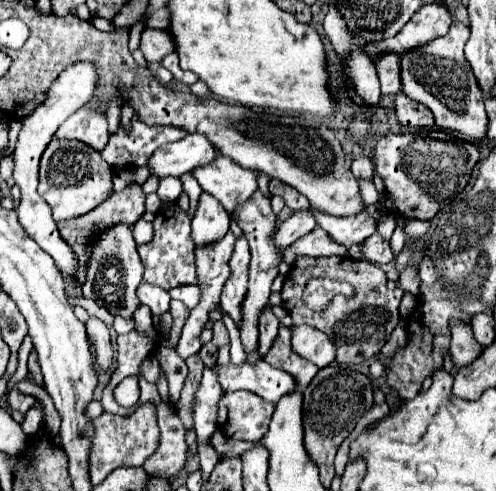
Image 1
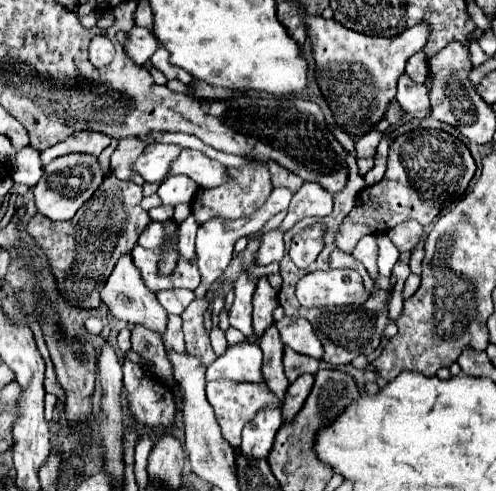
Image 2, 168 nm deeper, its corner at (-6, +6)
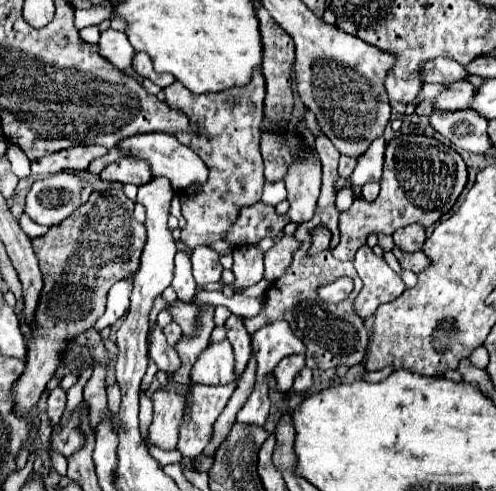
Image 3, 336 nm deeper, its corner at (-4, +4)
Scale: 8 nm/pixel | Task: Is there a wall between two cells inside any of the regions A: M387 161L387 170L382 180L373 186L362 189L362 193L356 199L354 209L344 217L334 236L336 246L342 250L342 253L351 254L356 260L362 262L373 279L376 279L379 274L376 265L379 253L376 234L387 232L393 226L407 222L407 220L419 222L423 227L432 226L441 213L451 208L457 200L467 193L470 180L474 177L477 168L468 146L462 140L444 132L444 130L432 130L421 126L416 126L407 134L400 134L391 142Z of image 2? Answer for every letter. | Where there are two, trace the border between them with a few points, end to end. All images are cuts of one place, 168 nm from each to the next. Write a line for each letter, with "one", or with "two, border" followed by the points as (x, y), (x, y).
A: two, border (375, 234), (367, 233), (364, 235), (355, 244), (351, 253)

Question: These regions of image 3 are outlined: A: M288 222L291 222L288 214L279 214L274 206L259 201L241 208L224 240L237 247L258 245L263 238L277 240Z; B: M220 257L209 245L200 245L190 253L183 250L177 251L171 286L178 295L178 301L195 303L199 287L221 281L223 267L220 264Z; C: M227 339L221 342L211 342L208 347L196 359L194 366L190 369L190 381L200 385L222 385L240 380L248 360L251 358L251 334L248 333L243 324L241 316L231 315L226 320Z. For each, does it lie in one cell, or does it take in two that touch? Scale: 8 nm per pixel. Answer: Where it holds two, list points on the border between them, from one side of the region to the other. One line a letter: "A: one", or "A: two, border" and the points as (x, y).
A: one
B: two, border (190, 253), (191, 272), (193, 280), (198, 287)
C: two, border (227, 338), (234, 357), (234, 381)

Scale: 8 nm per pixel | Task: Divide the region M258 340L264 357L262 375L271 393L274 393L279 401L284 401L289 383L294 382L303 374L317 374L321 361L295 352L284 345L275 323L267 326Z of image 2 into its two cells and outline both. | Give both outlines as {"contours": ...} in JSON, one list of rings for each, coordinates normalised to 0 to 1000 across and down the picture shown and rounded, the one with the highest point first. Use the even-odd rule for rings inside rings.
{"contours":[[[[554,658],[536,666],[526,688],[520,690],[528,711],[532,739],[528,764],[536,774],[540,790],[563,817],[571,819],[583,778],[571,752],[571,713],[575,709]]],[[[575,703],[571,713],[571,752],[583,780],[593,778],[611,762],[637,764],[645,749],[645,733],[595,717]]]]}

